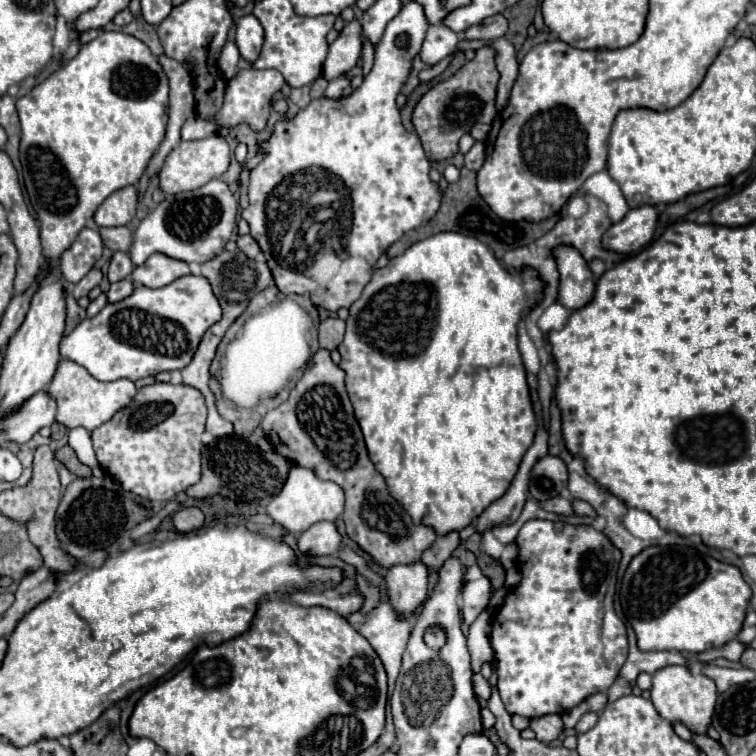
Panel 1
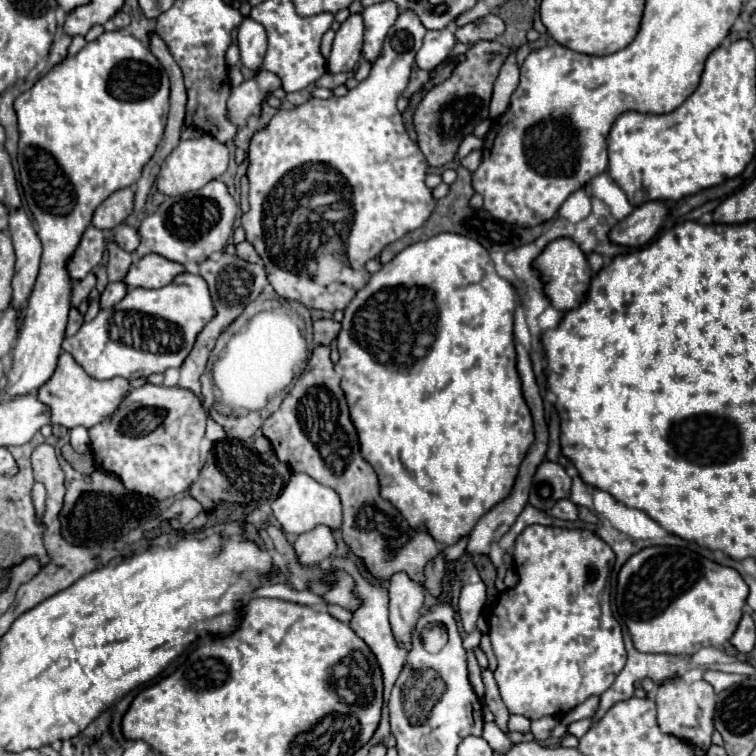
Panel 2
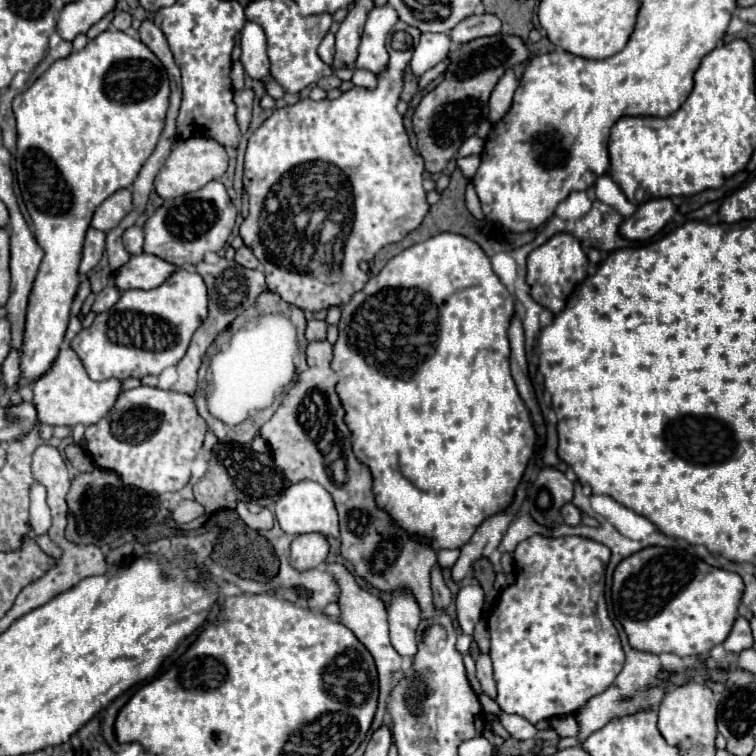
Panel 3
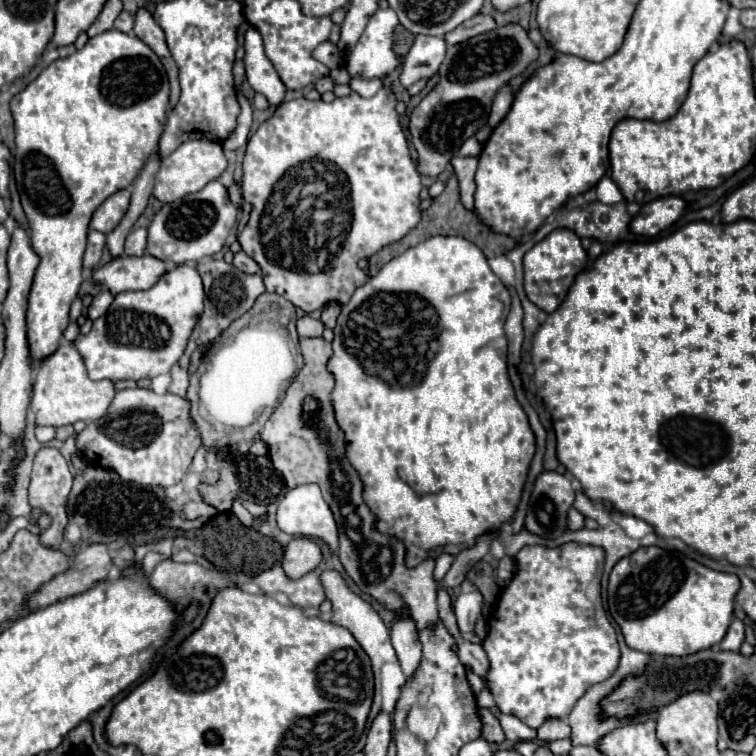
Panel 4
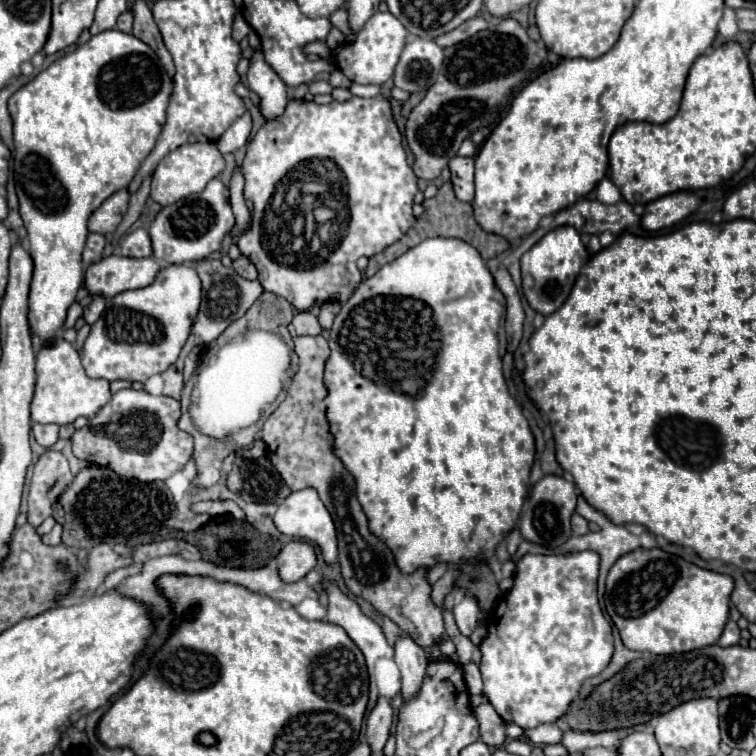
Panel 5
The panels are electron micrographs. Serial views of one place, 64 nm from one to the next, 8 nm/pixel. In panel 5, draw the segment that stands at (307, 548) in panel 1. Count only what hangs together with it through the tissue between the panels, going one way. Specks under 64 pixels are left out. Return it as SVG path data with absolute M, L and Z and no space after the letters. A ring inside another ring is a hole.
M288 542L276 556L276 568L284 582L302 580L316 566L316 552L308 542Z

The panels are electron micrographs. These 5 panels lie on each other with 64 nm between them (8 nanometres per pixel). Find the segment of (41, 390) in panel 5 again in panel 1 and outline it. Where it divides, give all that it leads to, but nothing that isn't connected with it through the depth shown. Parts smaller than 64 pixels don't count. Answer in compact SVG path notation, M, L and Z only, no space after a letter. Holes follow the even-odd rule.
M62 358L46 392L56 400L56 406L58 406L56 422L64 424L66 428L84 426L86 430L94 430L100 424L108 422L120 408L124 408L132 400L132 396L136 394L136 386L132 380L124 380L124 378L114 382L100 382L92 378L86 372L86 368L82 368L80 364L68 358Z

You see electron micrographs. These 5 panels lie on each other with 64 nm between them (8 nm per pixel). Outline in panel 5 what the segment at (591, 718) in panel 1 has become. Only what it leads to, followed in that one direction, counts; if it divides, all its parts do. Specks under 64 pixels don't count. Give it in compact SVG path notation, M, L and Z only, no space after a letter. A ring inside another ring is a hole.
M542 724L530 730L524 730L524 738L532 744L556 744L562 738L562 728L554 724Z

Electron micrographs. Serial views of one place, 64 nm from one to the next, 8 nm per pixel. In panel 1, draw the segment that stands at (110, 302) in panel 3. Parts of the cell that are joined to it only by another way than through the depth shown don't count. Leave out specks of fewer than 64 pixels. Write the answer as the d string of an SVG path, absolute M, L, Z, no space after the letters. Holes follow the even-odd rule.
M130 278L114 282L114 284L110 284L110 290L106 292L108 302L120 302L120 300L128 298L132 294L132 290L134 290L134 282Z

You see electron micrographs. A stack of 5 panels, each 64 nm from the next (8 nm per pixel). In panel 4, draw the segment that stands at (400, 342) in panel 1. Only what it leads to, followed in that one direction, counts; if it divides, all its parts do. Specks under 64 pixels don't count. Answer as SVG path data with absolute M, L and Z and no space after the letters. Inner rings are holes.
M434 236L420 242L418 246L408 248L404 254L384 264L376 276L372 276L364 286L354 292L354 296L346 306L342 306L342 312L338 316L332 340L334 352L328 360L328 372L336 380L336 386L332 390L336 422L344 432L348 462L354 466L364 484L364 502L368 504L368 508L372 508L372 514L376 516L376 530L388 536L396 536L400 542L404 542L404 546L408 548L408 568L414 568L422 560L438 558L440 554L456 556L464 548L472 548L480 532L496 532L496 528L502 528L506 522L510 522L518 510L528 468L534 458L534 432L528 424L528 416L514 398L514 390L506 372L506 362L498 356L498 350L494 346L496 343L501 355L507 357L508 342L502 320L506 320L508 310L510 294L502 280L492 272L480 248L476 248L472 242L466 242L464 238Z

